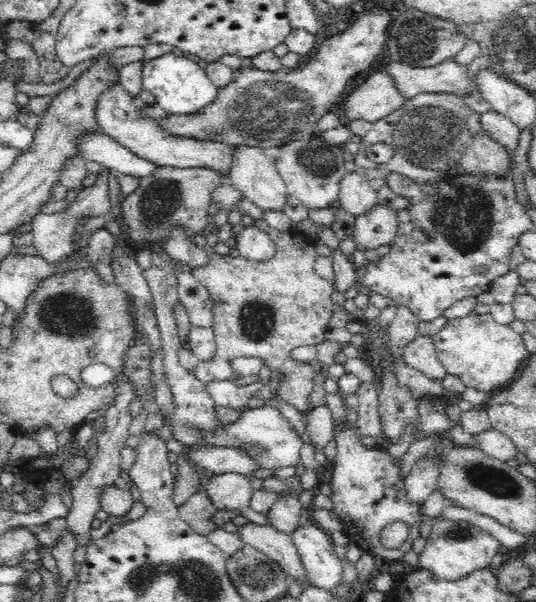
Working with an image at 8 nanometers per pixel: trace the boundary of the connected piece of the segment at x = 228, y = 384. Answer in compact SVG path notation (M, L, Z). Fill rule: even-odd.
M233 379L212 380L206 382L206 389L213 397L215 404L224 408L237 409L243 414L247 410L247 402L255 395L257 390L263 388L262 381L256 381L249 385L235 385Z

